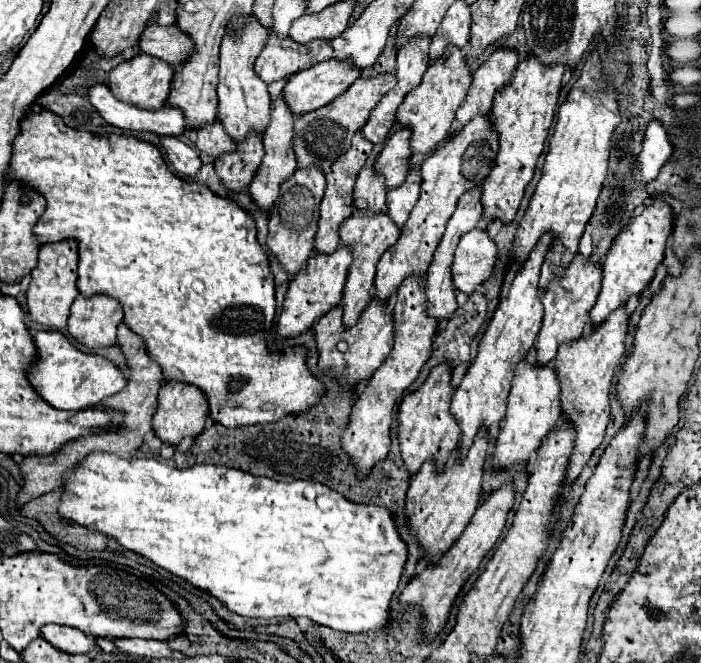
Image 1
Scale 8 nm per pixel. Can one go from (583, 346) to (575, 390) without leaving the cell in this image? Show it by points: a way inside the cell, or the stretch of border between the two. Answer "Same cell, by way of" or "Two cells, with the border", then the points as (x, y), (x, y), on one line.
Same cell, by way of (574, 368)

